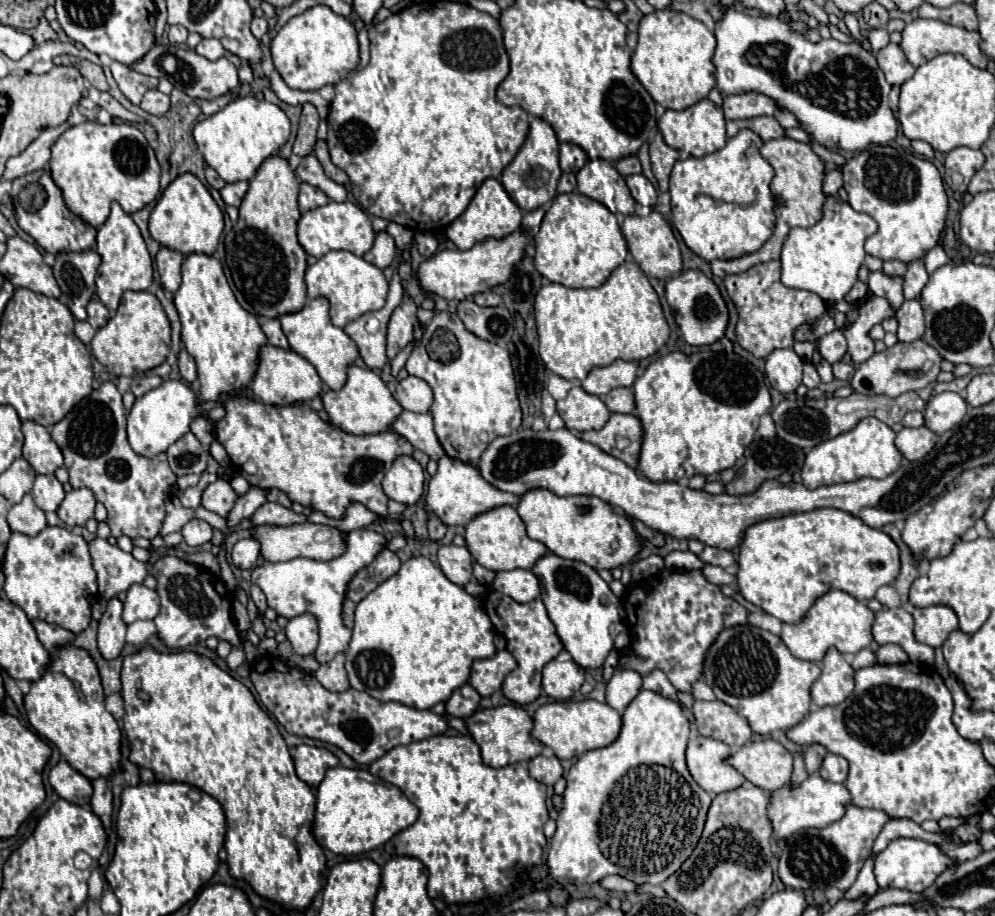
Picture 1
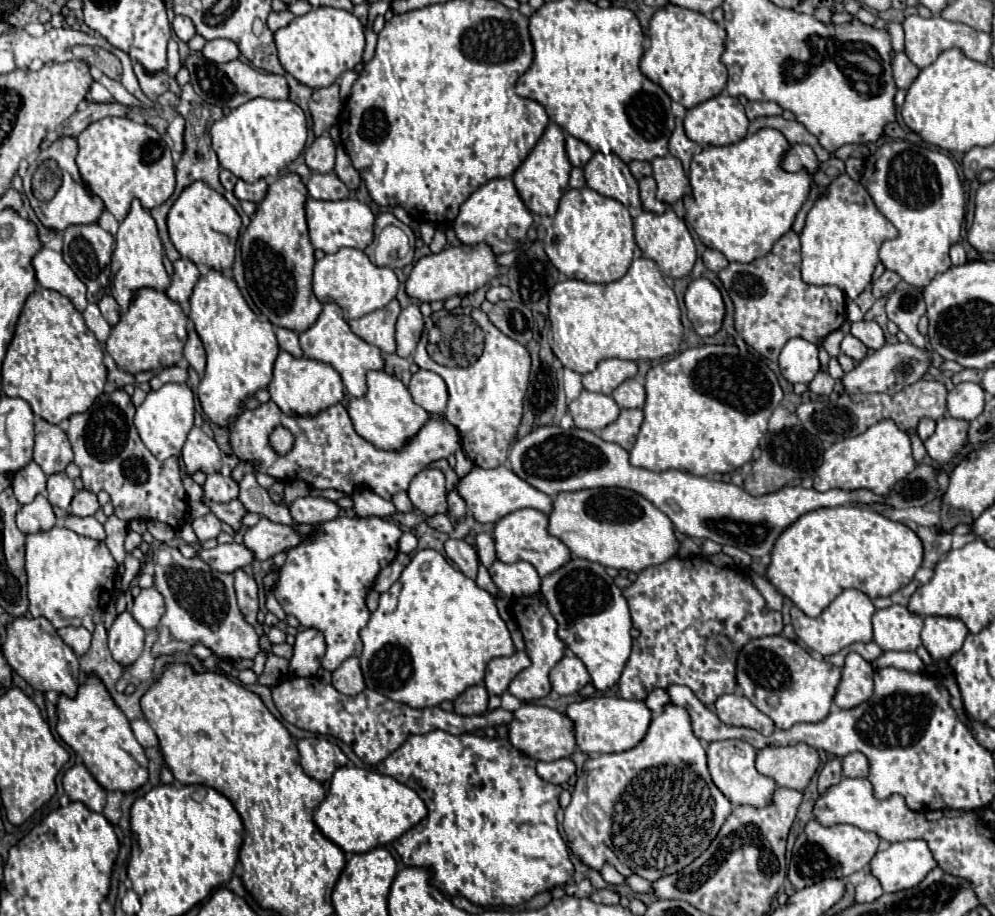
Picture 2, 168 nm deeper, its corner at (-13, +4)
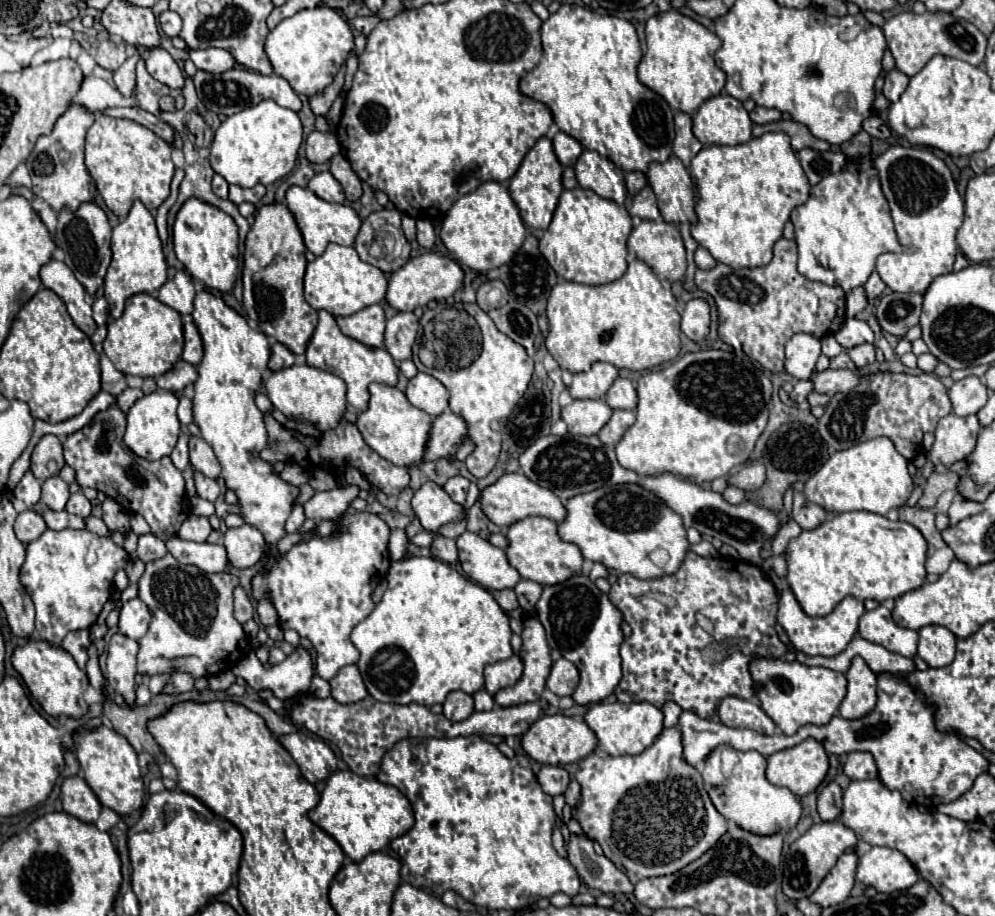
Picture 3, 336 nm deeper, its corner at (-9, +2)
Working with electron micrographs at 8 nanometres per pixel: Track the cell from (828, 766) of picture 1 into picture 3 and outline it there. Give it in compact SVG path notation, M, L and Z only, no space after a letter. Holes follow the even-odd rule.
M849 753L843 765L843 773L849 779L875 779L877 767L871 753Z

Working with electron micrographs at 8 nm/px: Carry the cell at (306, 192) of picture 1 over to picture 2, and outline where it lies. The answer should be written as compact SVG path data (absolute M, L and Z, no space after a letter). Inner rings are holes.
M313 173L307 181L307 191L313 199L347 199L349 189L341 183L341 179L335 173Z

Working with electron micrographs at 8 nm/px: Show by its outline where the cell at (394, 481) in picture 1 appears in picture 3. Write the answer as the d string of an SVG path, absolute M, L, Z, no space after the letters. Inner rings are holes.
M433 481L423 483L415 491L411 499L411 507L413 513L419 517L423 529L427 531L437 531L441 525L463 517L461 505L453 503L451 497L445 493L445 489Z

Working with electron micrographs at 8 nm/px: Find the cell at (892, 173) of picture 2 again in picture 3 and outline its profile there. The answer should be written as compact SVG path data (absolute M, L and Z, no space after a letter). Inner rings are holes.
M891 145L873 165L879 173L879 183L901 243L899 253L877 257L877 273L893 291L925 293L937 275L953 271L957 255L955 233L963 223L963 199L945 161L929 149Z

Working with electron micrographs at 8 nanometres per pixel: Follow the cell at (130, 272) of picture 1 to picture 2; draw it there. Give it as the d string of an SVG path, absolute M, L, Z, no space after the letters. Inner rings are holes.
M133 199L131 211L127 213L127 217L121 221L119 231L115 235L115 249L113 249L113 257L111 257L111 293L117 299L121 313L127 311L129 301L133 297L133 293L137 289L143 287L151 287L157 291L165 291L171 283L169 275L163 264L164 249L157 233L157 225L155 219L151 217L149 211L145 211L141 207L141 203L137 199Z

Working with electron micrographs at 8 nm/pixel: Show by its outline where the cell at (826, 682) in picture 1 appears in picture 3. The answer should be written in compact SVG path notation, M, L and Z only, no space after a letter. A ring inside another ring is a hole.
M855 657L851 661L851 667L845 673L845 677L847 677L847 695L839 705L839 715L845 719L859 719L875 707L877 677L861 657Z

